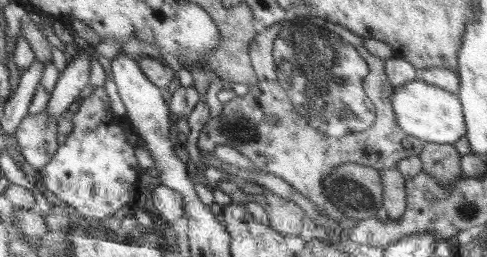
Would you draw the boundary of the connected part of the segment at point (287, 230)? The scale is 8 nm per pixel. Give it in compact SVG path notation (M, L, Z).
M273 192L255 195L254 202L259 203L269 218L269 226L289 236L299 236L302 230L305 210L293 200L285 199Z

